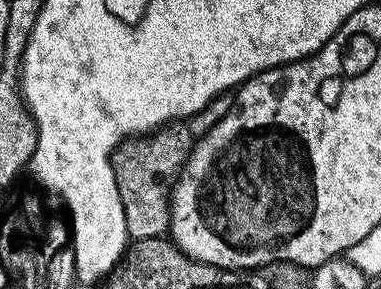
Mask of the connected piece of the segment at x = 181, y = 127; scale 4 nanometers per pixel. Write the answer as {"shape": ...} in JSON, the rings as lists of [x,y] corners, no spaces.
{"shape":[[[185,121],[169,123],[144,137],[134,137],[113,152],[113,168],[130,240],[159,239],[171,231],[173,187],[193,152],[195,134]]]}

